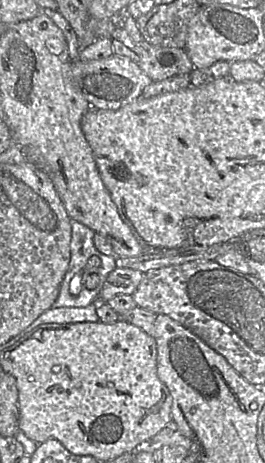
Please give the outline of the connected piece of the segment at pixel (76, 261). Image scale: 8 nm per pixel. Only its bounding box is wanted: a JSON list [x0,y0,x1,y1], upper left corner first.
[53,220,116,307]

